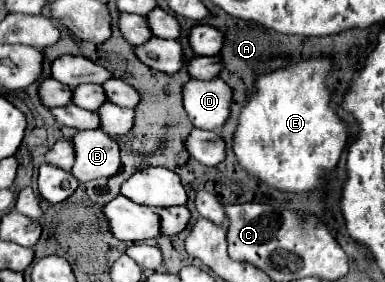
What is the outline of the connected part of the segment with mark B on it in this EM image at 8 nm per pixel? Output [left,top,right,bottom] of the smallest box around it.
[72,131,120,181]

